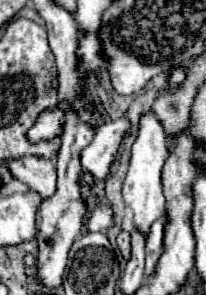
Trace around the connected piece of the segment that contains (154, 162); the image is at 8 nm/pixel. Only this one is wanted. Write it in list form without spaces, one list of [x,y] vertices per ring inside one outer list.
[[[143,114],[141,116],[141,128],[139,128],[139,136],[133,144],[133,156],[131,156],[131,164],[129,164],[129,172],[127,178],[123,182],[123,200],[125,206],[133,210],[133,224],[135,228],[143,234],[143,238],[147,238],[151,224],[163,216],[165,212],[165,196],[163,196],[163,184],[161,184],[161,174],[163,174],[163,164],[167,160],[167,136],[163,136],[163,126],[155,120],[155,114]]]

